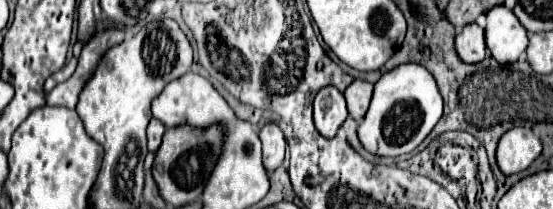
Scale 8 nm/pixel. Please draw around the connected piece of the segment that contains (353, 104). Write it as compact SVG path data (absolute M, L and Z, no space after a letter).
M354 80L346 92L346 102L348 102L348 112L356 122L362 122L368 106L370 106L370 98L372 98L372 84L366 80Z

